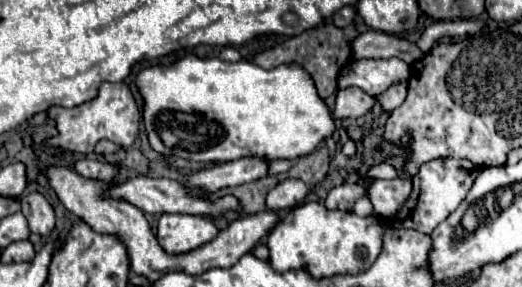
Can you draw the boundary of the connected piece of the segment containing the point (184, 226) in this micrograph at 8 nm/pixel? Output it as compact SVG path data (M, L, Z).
M163 214L157 224L157 240L167 254L191 252L217 236L213 220L191 214Z

